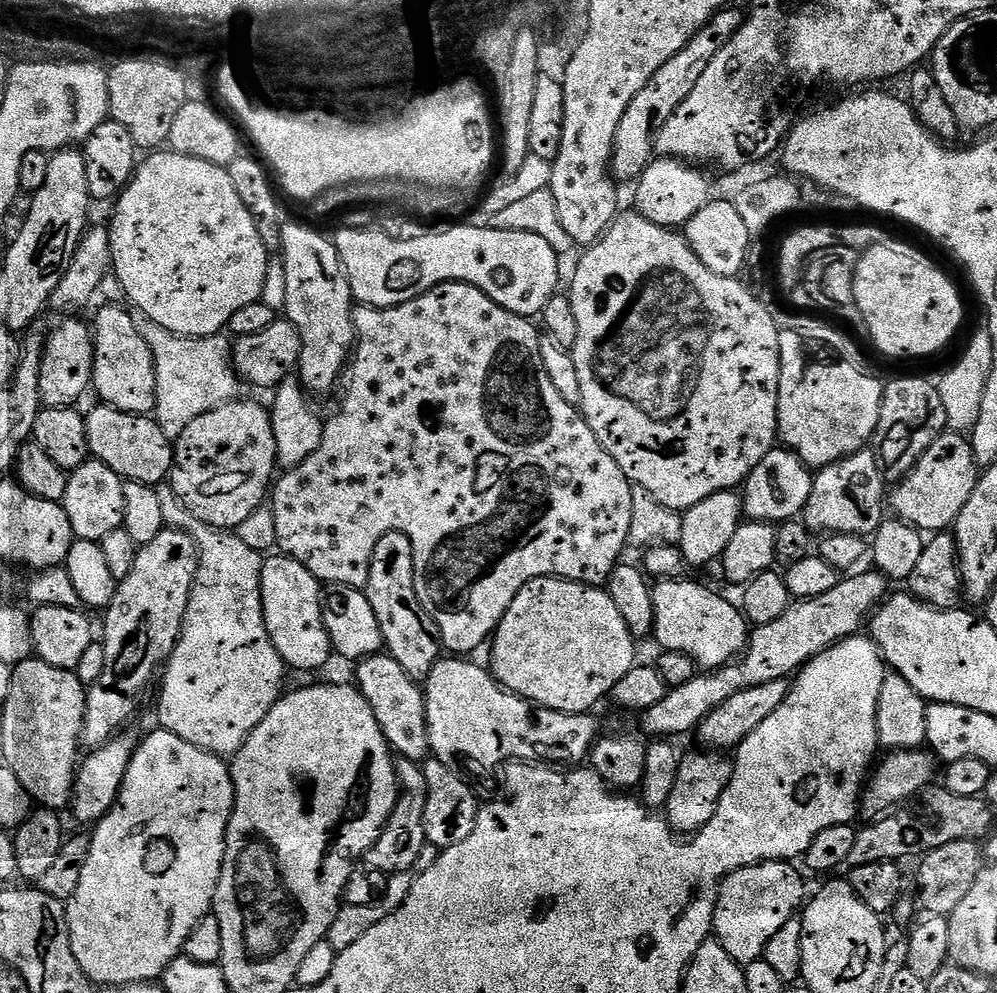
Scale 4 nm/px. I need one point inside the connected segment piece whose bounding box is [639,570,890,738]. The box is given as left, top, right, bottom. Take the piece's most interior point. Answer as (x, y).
(776, 650)

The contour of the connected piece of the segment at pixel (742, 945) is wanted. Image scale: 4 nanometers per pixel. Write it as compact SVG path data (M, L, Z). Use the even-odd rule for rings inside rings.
M765 860L762 864L739 868L720 881L712 930L722 950L726 950L736 964L743 966L761 959L766 942L801 911L806 895L801 869L796 866L782 860Z

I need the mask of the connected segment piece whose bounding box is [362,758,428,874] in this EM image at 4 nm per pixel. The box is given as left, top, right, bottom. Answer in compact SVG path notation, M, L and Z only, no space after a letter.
M396 760L396 783L398 785L398 795L396 805L382 830L382 834L365 852L363 863L374 866L374 870L382 870L386 873L412 872L415 864L419 862L420 855L426 849L424 838L424 810L426 808L426 778L423 767L417 761Z

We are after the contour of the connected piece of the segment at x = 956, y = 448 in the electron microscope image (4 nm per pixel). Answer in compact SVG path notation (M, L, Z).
M955 430L945 431L918 458L912 471L895 485L890 492L890 508L899 519L924 534L935 534L955 525L958 514L962 514L962 506L974 494L974 486L979 480L981 469L972 452L972 442L967 435Z

